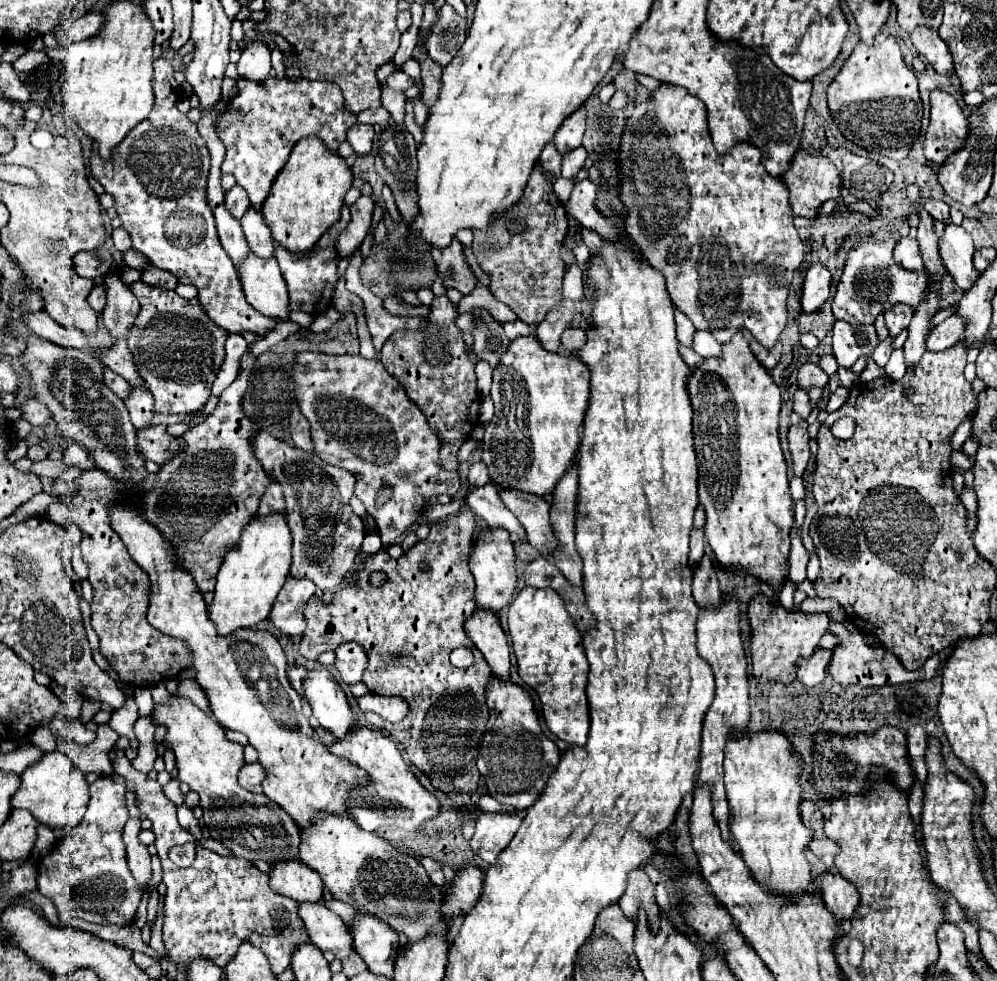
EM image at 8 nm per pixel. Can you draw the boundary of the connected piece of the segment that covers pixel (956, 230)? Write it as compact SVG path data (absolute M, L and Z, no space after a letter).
M946 225L944 237L940 241L940 255L948 273L964 291L968 291L978 281L980 271L976 271L972 263L974 243L970 233L966 233L962 227Z

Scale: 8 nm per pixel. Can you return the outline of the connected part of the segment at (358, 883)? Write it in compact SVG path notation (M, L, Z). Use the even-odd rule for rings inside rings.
M318 815L318 819L314 819L314 823L306 827L306 831L300 831L300 859L322 877L324 887L334 895L334 899L380 917L394 931L404 933L410 941L422 939L428 927L432 923L438 923L442 917L442 893L430 883L424 867L408 853L396 851L386 839L378 837L376 833L360 829L346 815Z

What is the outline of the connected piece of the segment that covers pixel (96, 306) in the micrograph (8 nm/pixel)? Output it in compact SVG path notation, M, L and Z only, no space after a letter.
M96 285L88 295L88 303L96 313L102 313L102 307L106 305L106 289L102 285Z

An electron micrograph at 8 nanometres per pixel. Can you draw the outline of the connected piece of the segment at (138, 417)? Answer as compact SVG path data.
M132 389L132 395L126 399L126 407L130 411L130 421L136 431L148 429L154 419L154 399L148 391Z

